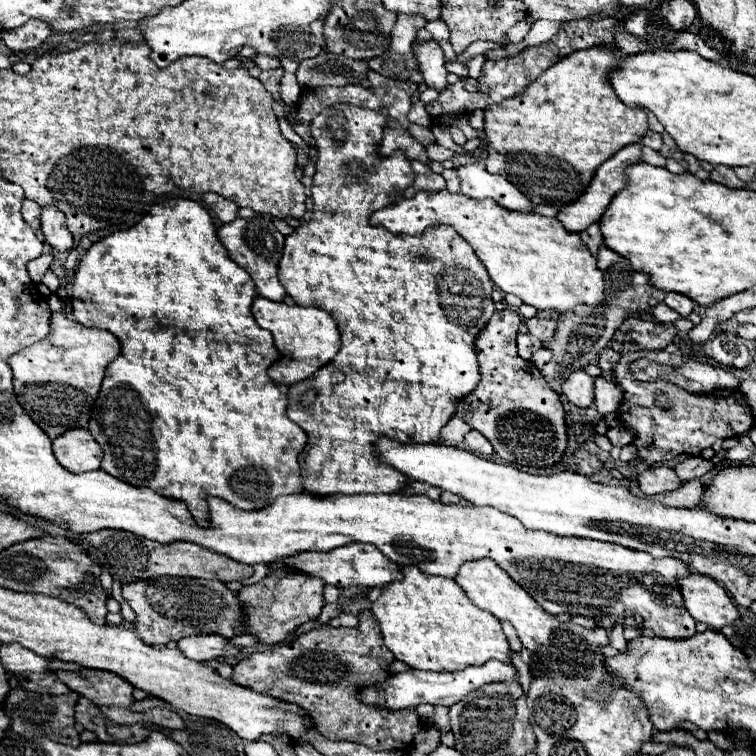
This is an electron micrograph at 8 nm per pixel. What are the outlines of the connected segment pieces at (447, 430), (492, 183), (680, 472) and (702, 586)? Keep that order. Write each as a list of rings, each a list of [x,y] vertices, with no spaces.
[[[454,416],[454,418],[442,428],[440,440],[442,440],[442,444],[446,444],[446,446],[458,446],[458,444],[462,444],[466,432],[470,432],[470,426],[468,426],[464,420],[460,420],[460,418]]]
[[[466,164],[458,166],[460,186],[462,194],[470,198],[492,198],[500,206],[514,210],[514,212],[534,212],[532,200],[524,196],[512,182],[508,182],[504,176],[490,174],[484,164]]]
[[[692,456],[684,458],[682,462],[678,462],[674,470],[676,470],[676,476],[680,476],[680,482],[688,482],[692,478],[700,478],[702,476],[702,474],[692,474]]]
[[[690,574],[678,580],[684,596],[684,606],[696,622],[704,622],[714,630],[734,624],[740,614],[728,592],[704,574]]]

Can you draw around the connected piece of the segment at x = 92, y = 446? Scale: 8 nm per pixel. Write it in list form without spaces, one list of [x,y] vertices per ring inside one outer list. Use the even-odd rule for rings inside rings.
[[[74,428],[54,440],[54,456],[68,472],[80,474],[98,470],[104,452],[86,428]]]

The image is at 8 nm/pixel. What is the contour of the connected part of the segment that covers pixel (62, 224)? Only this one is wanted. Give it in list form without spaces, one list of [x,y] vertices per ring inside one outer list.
[[[48,204],[42,208],[42,234],[46,238],[46,242],[58,250],[58,252],[66,252],[74,246],[74,238],[66,228],[66,216],[64,212],[60,212],[56,206]]]

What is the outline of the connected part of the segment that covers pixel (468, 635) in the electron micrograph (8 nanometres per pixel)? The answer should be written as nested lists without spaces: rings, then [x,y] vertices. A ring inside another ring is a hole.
[[[402,566],[400,572],[404,578],[386,584],[380,598],[372,604],[384,644],[396,660],[418,670],[436,672],[464,670],[472,664],[480,666],[492,658],[510,662],[510,646],[500,628],[500,620],[474,606],[454,580],[428,576],[416,566]]]

